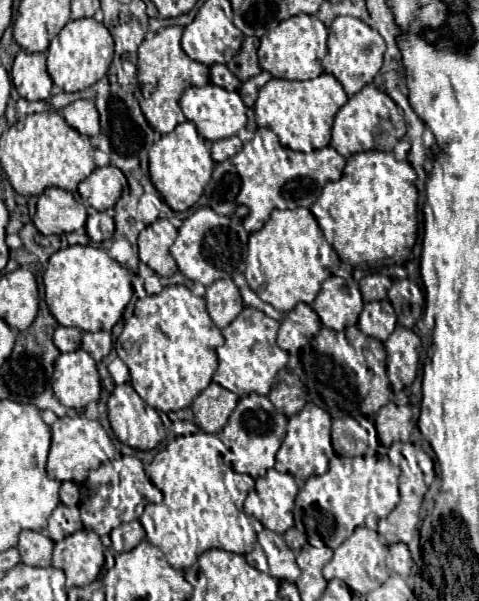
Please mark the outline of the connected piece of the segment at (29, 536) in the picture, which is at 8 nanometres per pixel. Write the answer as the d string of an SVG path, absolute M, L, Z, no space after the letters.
M34 530L20 532L18 550L20 550L22 562L28 566L40 566L40 568L50 566L52 546L54 542L44 532L34 532Z

